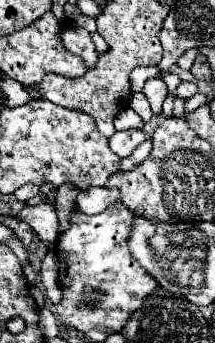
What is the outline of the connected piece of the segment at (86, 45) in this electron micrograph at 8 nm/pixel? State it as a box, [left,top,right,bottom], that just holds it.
[60,24,98,68]

